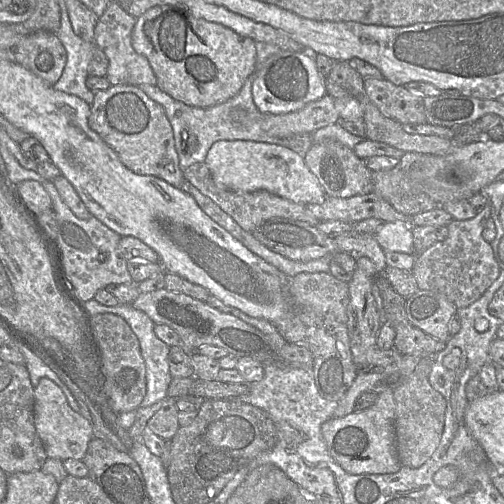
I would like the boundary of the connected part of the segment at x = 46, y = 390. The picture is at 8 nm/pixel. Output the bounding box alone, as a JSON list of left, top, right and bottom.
[34,377,93,460]

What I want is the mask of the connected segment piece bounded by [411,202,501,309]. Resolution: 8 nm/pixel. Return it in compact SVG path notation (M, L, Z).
M487 202L472 219L453 219L447 226L447 238L417 255L411 272L419 290L440 293L458 309L469 306L485 293L501 271L494 258L491 243L485 241L482 236L491 213L492 206Z

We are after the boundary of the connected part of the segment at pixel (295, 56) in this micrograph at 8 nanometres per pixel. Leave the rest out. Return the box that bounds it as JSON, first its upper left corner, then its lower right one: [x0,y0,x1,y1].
[252,50,326,114]

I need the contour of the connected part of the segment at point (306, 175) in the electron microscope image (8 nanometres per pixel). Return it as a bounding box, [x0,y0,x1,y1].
[204,140,327,205]

